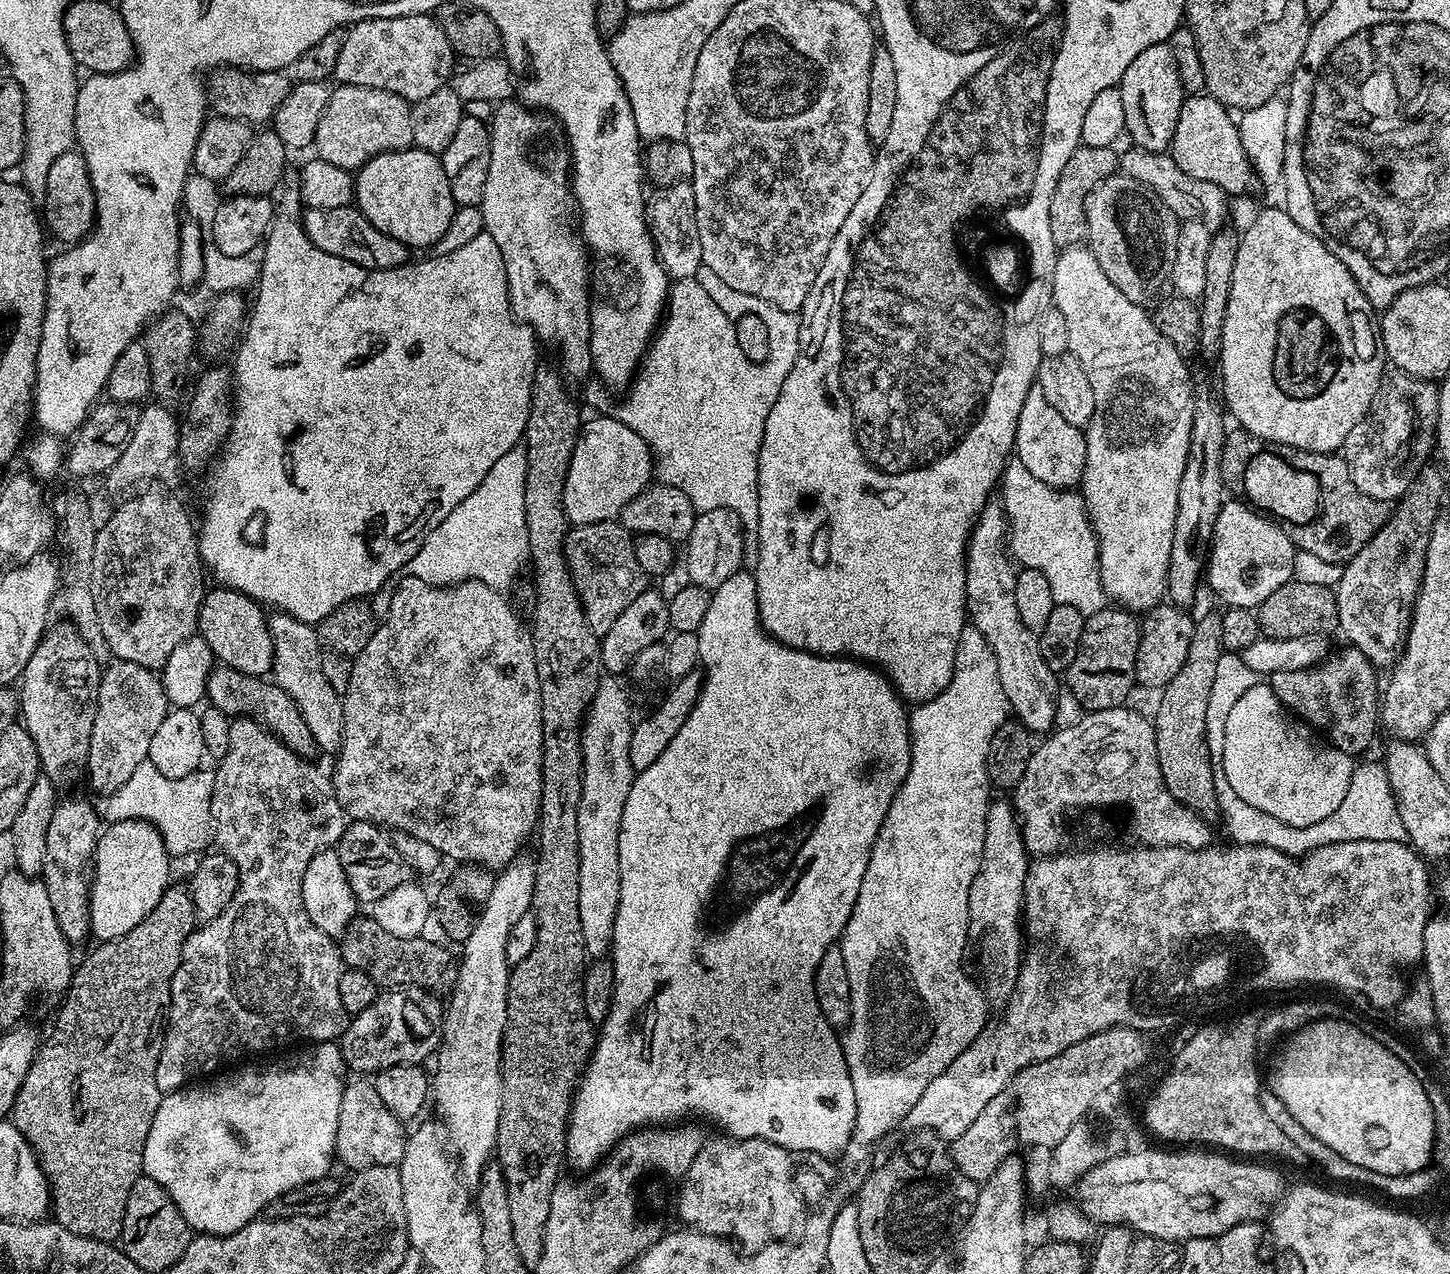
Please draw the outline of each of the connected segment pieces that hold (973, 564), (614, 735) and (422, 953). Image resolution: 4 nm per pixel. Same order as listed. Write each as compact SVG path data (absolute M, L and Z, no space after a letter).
M990 502L980 512L980 517L976 519L976 525L972 528L972 535L968 538L968 553L964 556L964 565L966 566L966 598L968 606L966 609L967 619L974 625L982 634L982 638L986 638L986 642L990 646L990 650L994 650L994 658L998 662L998 678L1002 678L1002 690L1006 690L1006 698L1008 699L1008 707L1014 713L1015 719L1019 721L1028 731L1037 734L1036 732L1049 733L1055 725L1056 720L1056 680L1057 673L1050 670L1050 666L1046 666L1046 658L1042 658L1042 650L1037 633L1026 630L1022 618L1018 615L1018 602L1014 602L1014 590L1016 589L1016 573L1017 565L1014 563L1013 557L1010 555L1010 549L1006 543L1008 539L1008 518L1004 514L1003 507L999 503Z
M605 675L600 688L588 707L580 730L580 749L584 755L582 770L582 802L578 802L578 918L582 918L584 950L589 957L604 958L612 946L614 918L620 897L620 867L618 866L618 834L622 822L622 810L626 810L626 798L634 775L630 762L630 742L634 717L628 705L628 692L619 684L617 677Z
M360 914L355 920L350 922L350 926L345 930L344 935L339 937L338 951L341 961L349 969L364 971L373 979L381 989L391 990L411 986L413 988L427 988L433 994L440 994L440 991L451 989L456 983L457 961L452 961L452 956L440 944L435 944L432 940L424 940L423 935L414 938L394 938L394 934L386 934L378 922L374 922L371 915Z

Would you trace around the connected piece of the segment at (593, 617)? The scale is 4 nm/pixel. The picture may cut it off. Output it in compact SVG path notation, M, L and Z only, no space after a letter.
M619 519L569 527L568 536L564 539L564 557L580 595L586 622L601 638L608 633L610 626L614 626L614 618L618 618L622 610L626 610L626 606L630 606L630 602L649 587L649 577L644 575L642 566L638 566L633 533Z

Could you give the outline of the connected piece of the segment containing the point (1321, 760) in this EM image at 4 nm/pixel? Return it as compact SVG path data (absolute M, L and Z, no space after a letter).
M1271 683L1250 686L1230 709L1223 730L1218 768L1236 800L1258 806L1278 822L1299 828L1330 818L1342 806L1346 790L1350 790L1353 757L1332 747L1305 721L1293 716L1276 697Z

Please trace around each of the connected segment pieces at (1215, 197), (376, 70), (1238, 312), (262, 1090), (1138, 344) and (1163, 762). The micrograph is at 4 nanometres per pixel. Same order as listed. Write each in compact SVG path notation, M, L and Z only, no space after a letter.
M1129 147L1129 152L1121 151L1118 156L1118 168L1123 175L1134 178L1142 186L1150 189L1154 195L1170 209L1181 221L1203 220L1209 226L1225 223L1229 197L1214 182L1202 182L1202 178L1190 178L1186 170L1178 167L1178 162L1168 152L1151 152L1145 148Z
M386 14L377 20L359 20L345 31L334 76L342 84L370 86L374 90L390 90L390 94L398 94L403 100L415 102L434 94L434 90L445 87L451 81L454 71L452 59L454 59L452 46L436 18L428 14L423 16Z
M1283 207L1264 208L1252 221L1248 224L1248 229L1243 229L1240 237L1240 245L1238 246L1238 258L1234 258L1234 274L1230 282L1230 302L1226 306L1226 326L1222 326L1222 346L1220 347L1220 355L1218 357L1218 365L1220 364L1220 376L1224 379L1224 396L1223 403L1226 405L1227 411L1237 420L1239 427L1245 432L1254 434L1263 440L1269 440L1272 444L1285 444L1286 446L1294 446L1302 450L1310 450L1311 452L1330 452L1335 453L1337 450L1343 449L1346 438L1350 434L1350 430L1354 430L1354 426L1358 426L1358 422L1364 419L1372 409L1372 403L1379 390L1380 381L1386 371L1386 360L1382 355L1381 337L1378 335L1378 324L1373 318L1374 309L1372 303L1368 301L1368 295L1358 286L1358 282L1354 282L1354 278L1350 274L1350 270L1346 270L1346 266L1337 256L1330 251L1324 241L1318 239L1314 234L1310 234L1306 230L1302 230L1302 226L1298 226L1298 222L1294 222L1294 218L1290 218L1290 214Z
M312 1042L312 1043L309 1043L309 1044L308 1044L308 1045L307 1045L307 1046L300 1046L300 1047L297 1047L297 1048L300 1048L300 1049L298 1049L298 1050L297 1050L297 1052L288 1052L288 1053L286 1053L286 1054L285 1054L285 1056L280 1056L280 1057L278 1057L278 1058L277 1058L277 1060L268 1060L268 1061L266 1061L266 1062L265 1062L265 1064L244 1064L244 1063L241 1063L241 1064L240 1064L240 1065L239 1065L239 1066L236 1066L236 1067L240 1067L240 1066L241 1066L241 1068L236 1068L236 1069L234 1069L234 1070L233 1070L233 1072L228 1072L228 1071L229 1071L229 1070L224 1070L224 1071L221 1071L221 1072L220 1072L220 1073L219 1073L219 1074L216 1074L216 1075L213 1075L213 1076L212 1076L212 1077L211 1077L211 1078L208 1078L208 1079L205 1079L205 1080L204 1080L204 1081L203 1081L203 1082L192 1082L192 1083L189 1083L189 1084L188 1084L188 1085L187 1085L187 1086L185 1086L185 1087L183 1087L183 1088L178 1088L178 1089L176 1089L176 1091L174 1091L174 1092L166 1092L166 1093L163 1093L163 1095L161 1095L161 1097L160 1097L160 1105L159 1105L159 1106L158 1106L158 1114L154 1114L154 1122L153 1122L153 1124L152 1124L152 1125L151 1125L151 1126L150 1126L150 1134L149 1134L149 1135L148 1135L148 1137L147 1137L147 1138L146 1138L146 1146L145 1146L145 1147L144 1147L144 1171L143 1171L143 1175L146 1175L146 1176L149 1176L149 1177L150 1177L150 1178L151 1178L151 1180L153 1180L153 1181L154 1181L154 1182L158 1182L158 1186L162 1186L162 1190L166 1190L166 1194L170 1194L170 1198L171 1198L171 1199L172 1199L172 1201L173 1201L173 1202L174 1202L174 1206L178 1206L178 1210L179 1210L179 1211L180 1211L180 1213L181 1213L181 1214L182 1214L182 1218L186 1218L186 1222L187 1222L187 1223L188 1223L188 1227L189 1227L189 1228L191 1228L191 1229L192 1229L192 1231L193 1231L193 1233L196 1233L196 1234L203 1234L203 1235L205 1235L205 1236L229 1236L229 1235L230 1235L230 1234L234 1234L234 1233L235 1233L235 1232L237 1232L237 1231L238 1231L238 1230L242 1230L242 1226L246 1226L246 1225L247 1225L247 1224L248 1224L248 1223L250 1223L250 1222L251 1222L251 1220L254 1220L254 1219L257 1219L257 1217L259 1217L259 1216L260 1216L260 1215L261 1215L261 1213L263 1213L263 1212L264 1212L264 1211L265 1211L265 1209L267 1209L267 1207L268 1207L268 1204L269 1204L269 1203L270 1203L270 1202L274 1202L274 1201L275 1201L275 1200L276 1200L276 1199L278 1199L278 1197L279 1197L279 1196L284 1196L284 1195L286 1195L286 1194L287 1194L287 1193L288 1193L288 1192L292 1192L292 1191L293 1191L293 1190L294 1190L294 1189L295 1189L295 1188L297 1188L297 1187L298 1187L298 1186L302 1186L302 1185L303 1185L303 1184L309 1184L309 1183L310 1183L310 1182L314 1182L314 1181L315 1181L315 1180L320 1180L320 1179L321 1179L321 1178L323 1178L323 1176L327 1176L327 1175L329 1175L329 1173L331 1173L331 1172L332 1172L332 1171L333 1171L333 1168L332 1168L332 1164L333 1164L333 1165L334 1165L334 1157L335 1157L335 1155L336 1155L336 1135L337 1135L337 1134L338 1134L338 1109L340 1109L340 1106L341 1106L341 1103L342 1103L342 1090L343 1090L343 1089L344 1089L344 1086L345 1086L345 1083L346 1083L346 1075L345 1075L345 1076L344 1076L344 1072L345 1072L345 1073L346 1073L346 1065L345 1065L345 1062L344 1062L344 1059L343 1059L343 1058L342 1058L342 1054L341 1054L341 1053L340 1053L340 1045L339 1045L339 1043L336 1043L336 1042Z
M1068 246L1056 257L1056 269L1052 275L1051 303L1062 312L1066 318L1067 333L1069 335L1068 352L1080 360L1086 377L1090 380L1090 387L1094 392L1094 410L1092 419L1083 429L1086 438L1086 466L1084 476L1078 485L1079 495L1084 498L1084 511L1088 514L1088 521L1096 535L1100 547L1100 577L1102 586L1106 590L1109 601L1119 607L1128 609L1133 614L1147 613L1148 609L1156 607L1165 599L1168 587L1168 567L1170 566L1170 546L1174 542L1174 518L1178 514L1178 482L1182 482L1182 470L1186 470L1186 458L1190 450L1190 434L1194 426L1194 402L1197 389L1192 388L1192 376L1188 373L1185 353L1175 348L1165 336L1156 328L1151 315L1141 305L1130 302L1106 274L1102 274L1102 266L1092 253L1084 246Z
M1219 613L1208 614L1196 620L1189 653L1174 678L1161 689L1160 702L1154 715L1156 730L1156 761L1162 770L1162 779L1169 794L1194 809L1203 820L1215 821L1220 812L1220 800L1216 797L1218 772L1214 767L1214 748L1208 742L1206 713L1210 691L1221 654L1225 651L1222 642L1222 624Z

